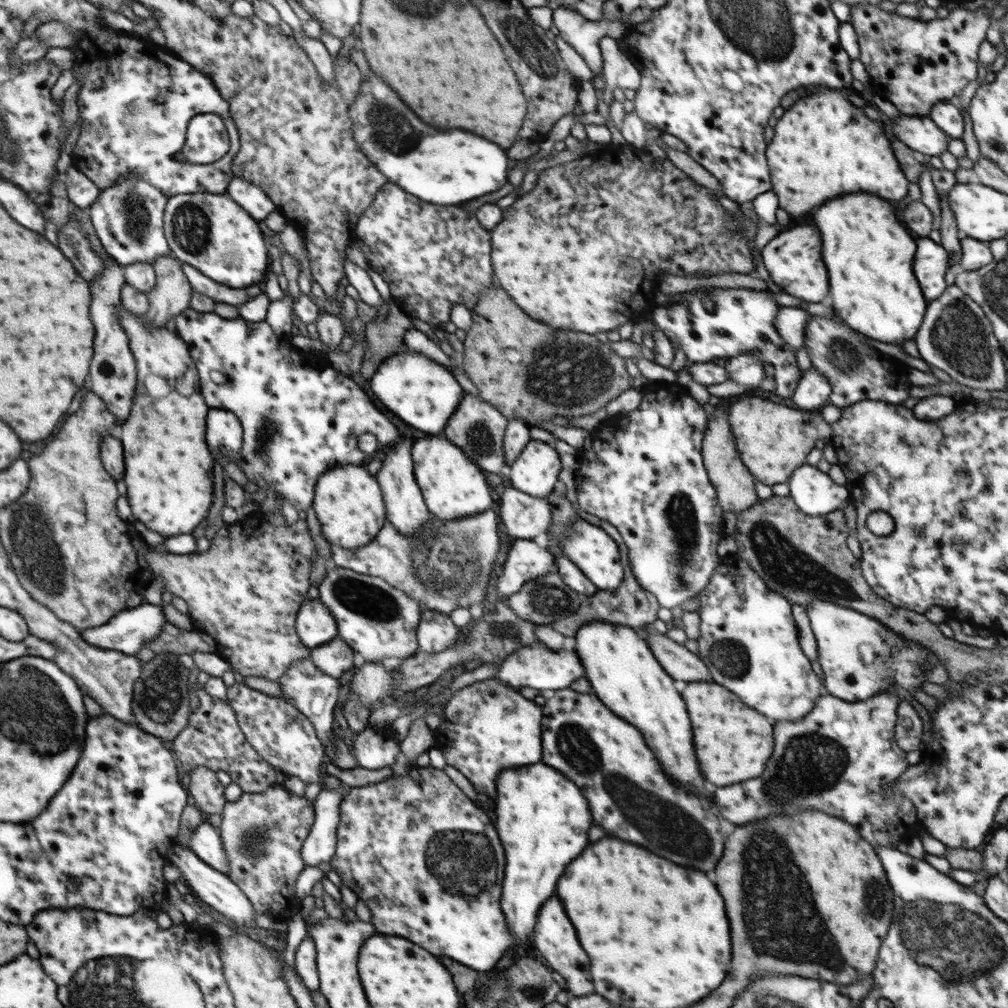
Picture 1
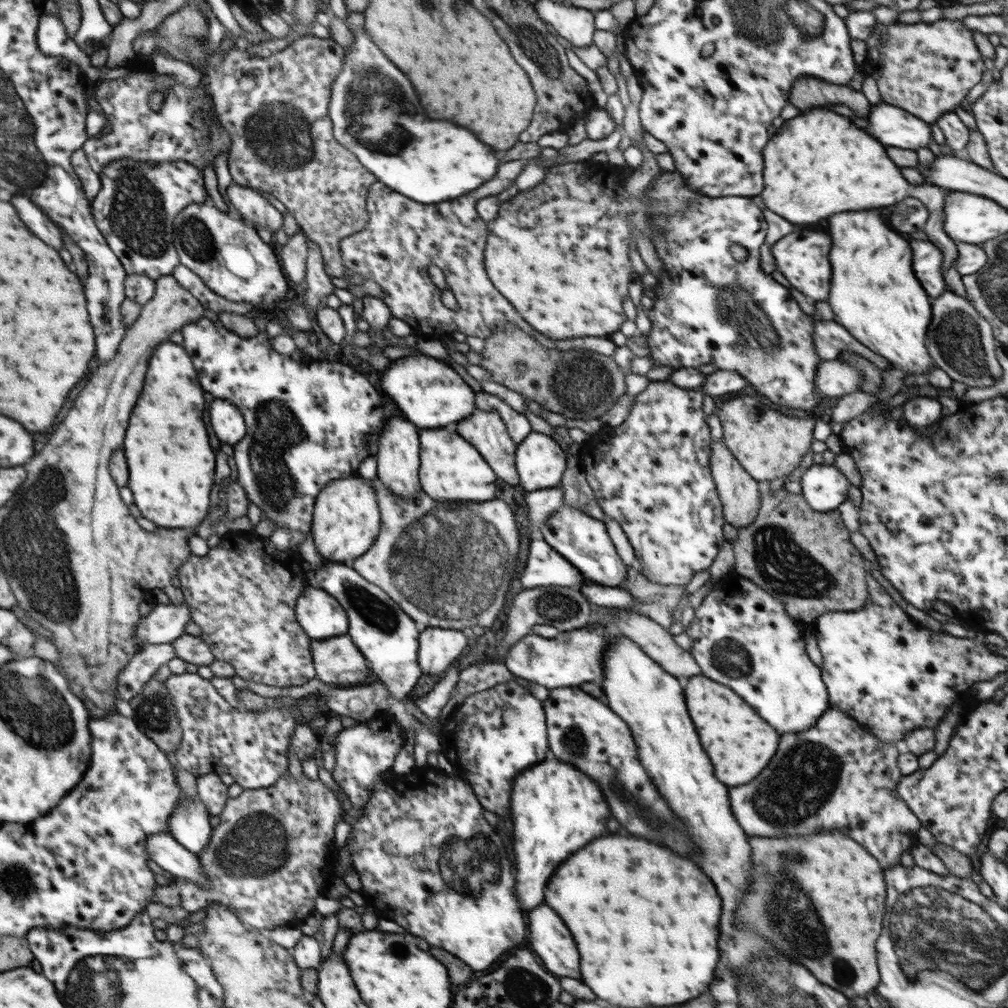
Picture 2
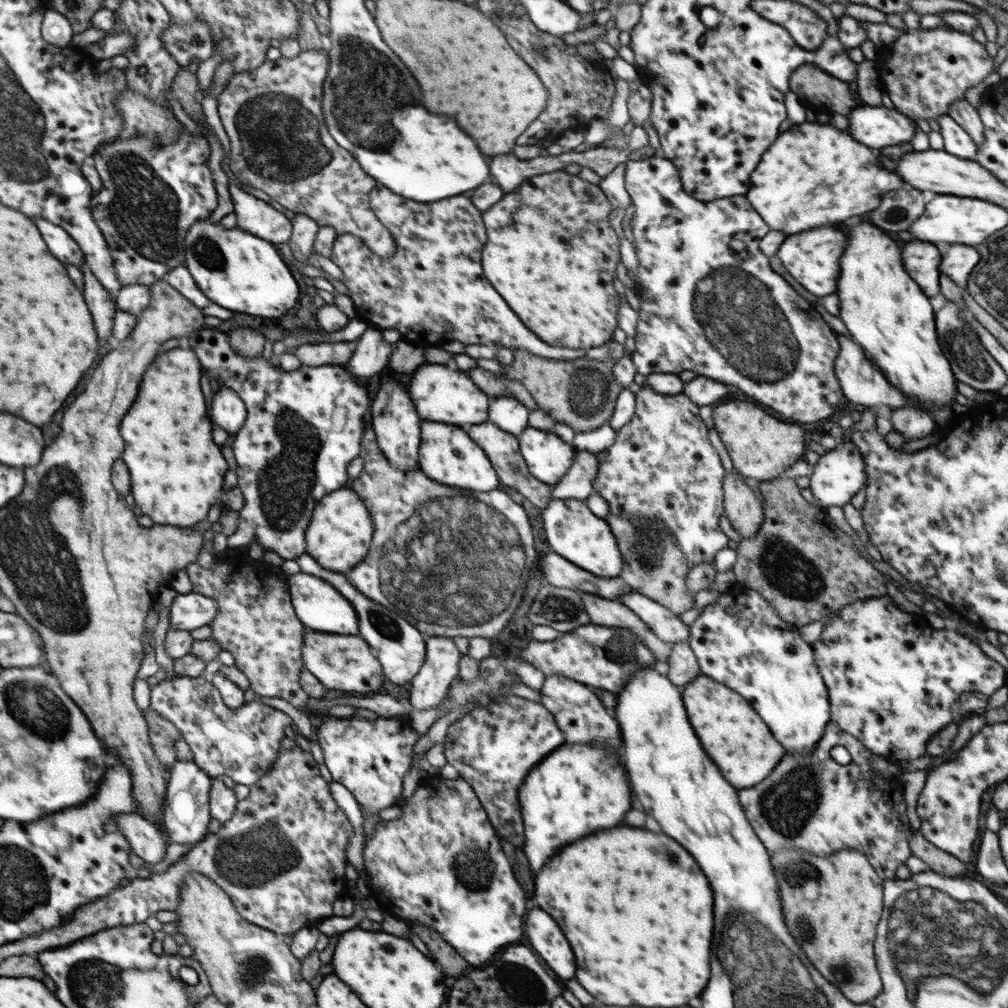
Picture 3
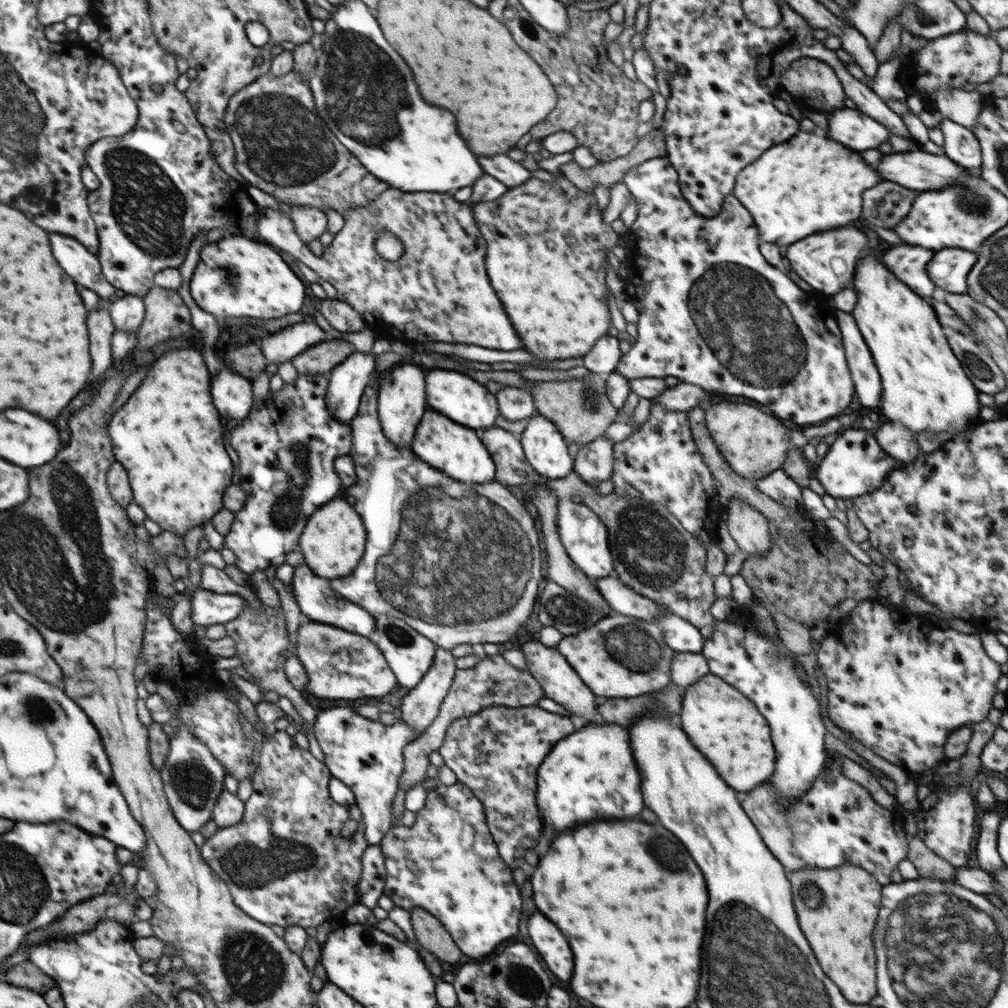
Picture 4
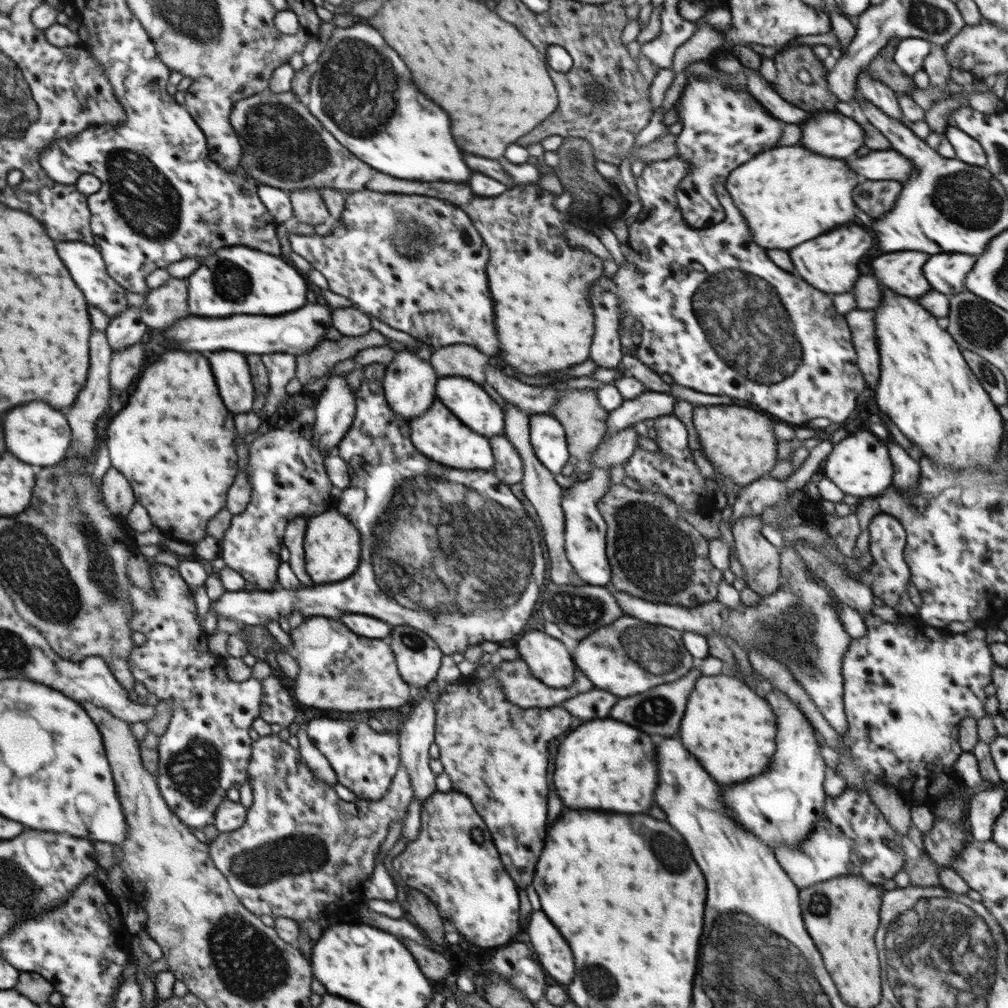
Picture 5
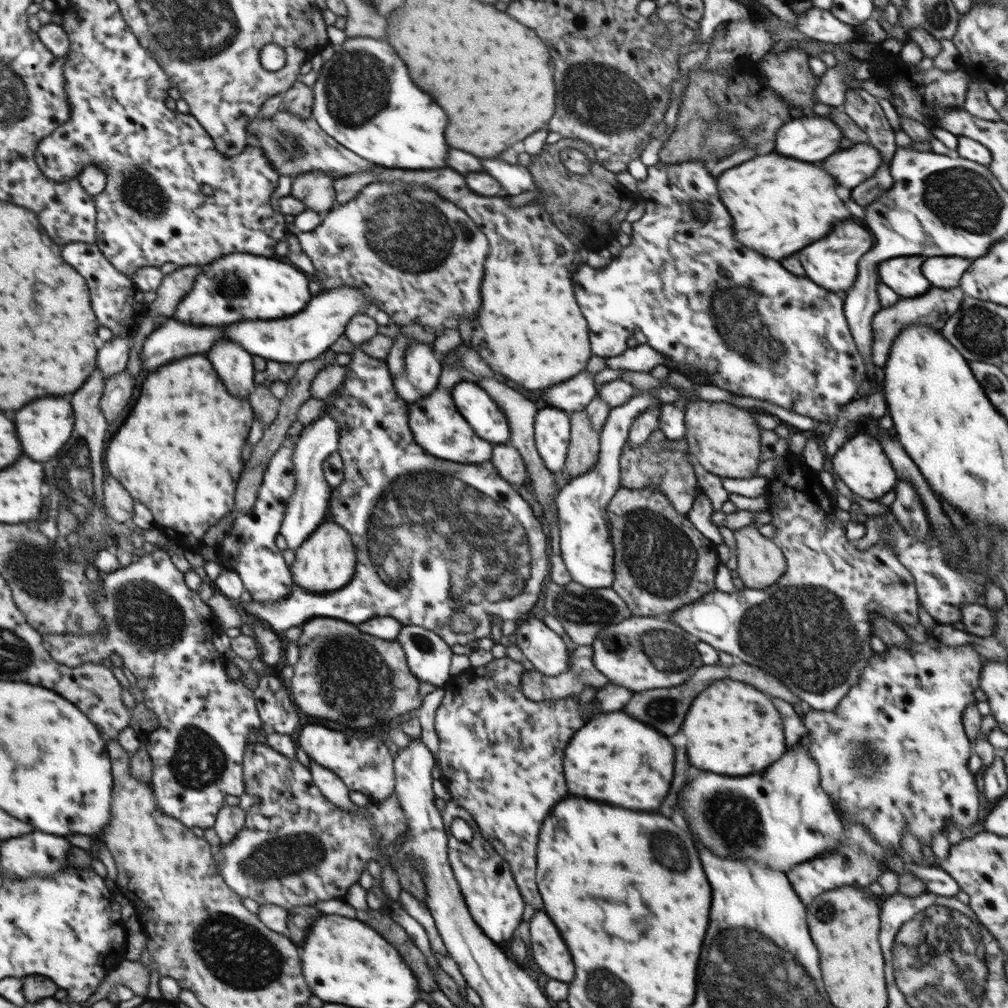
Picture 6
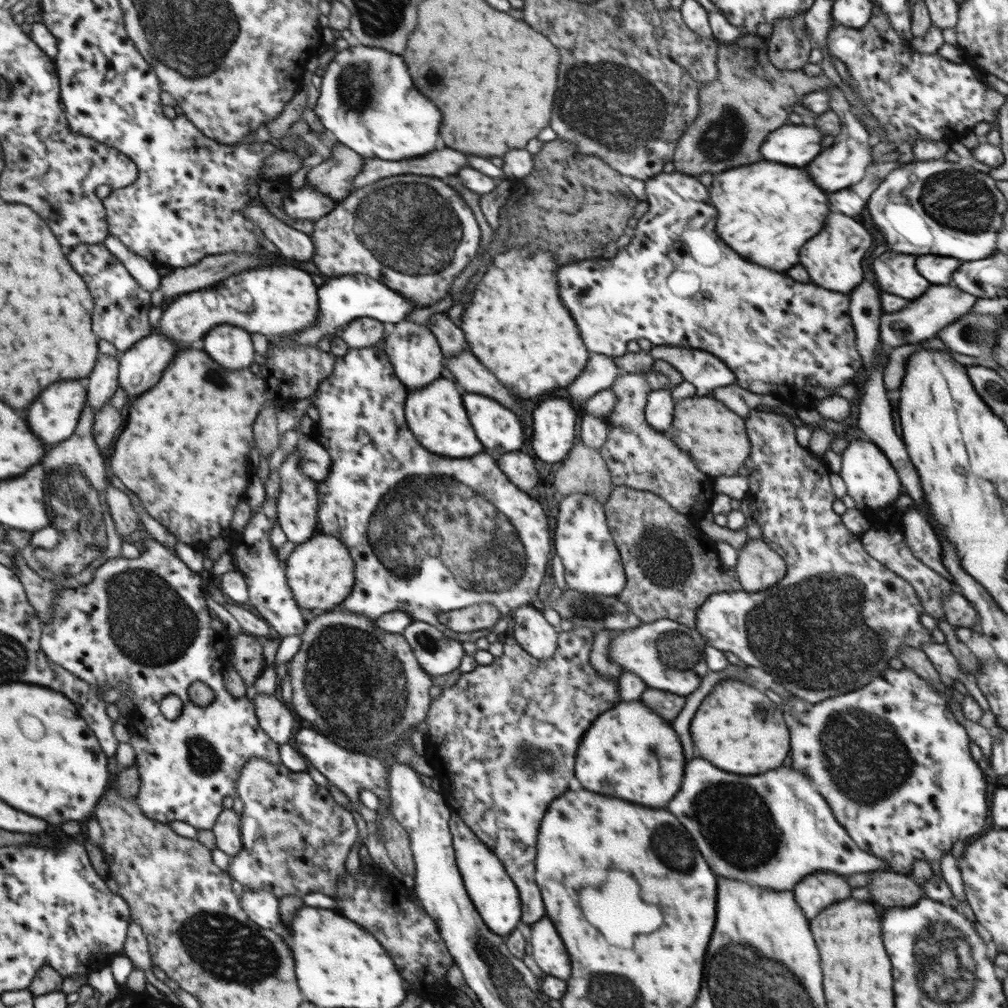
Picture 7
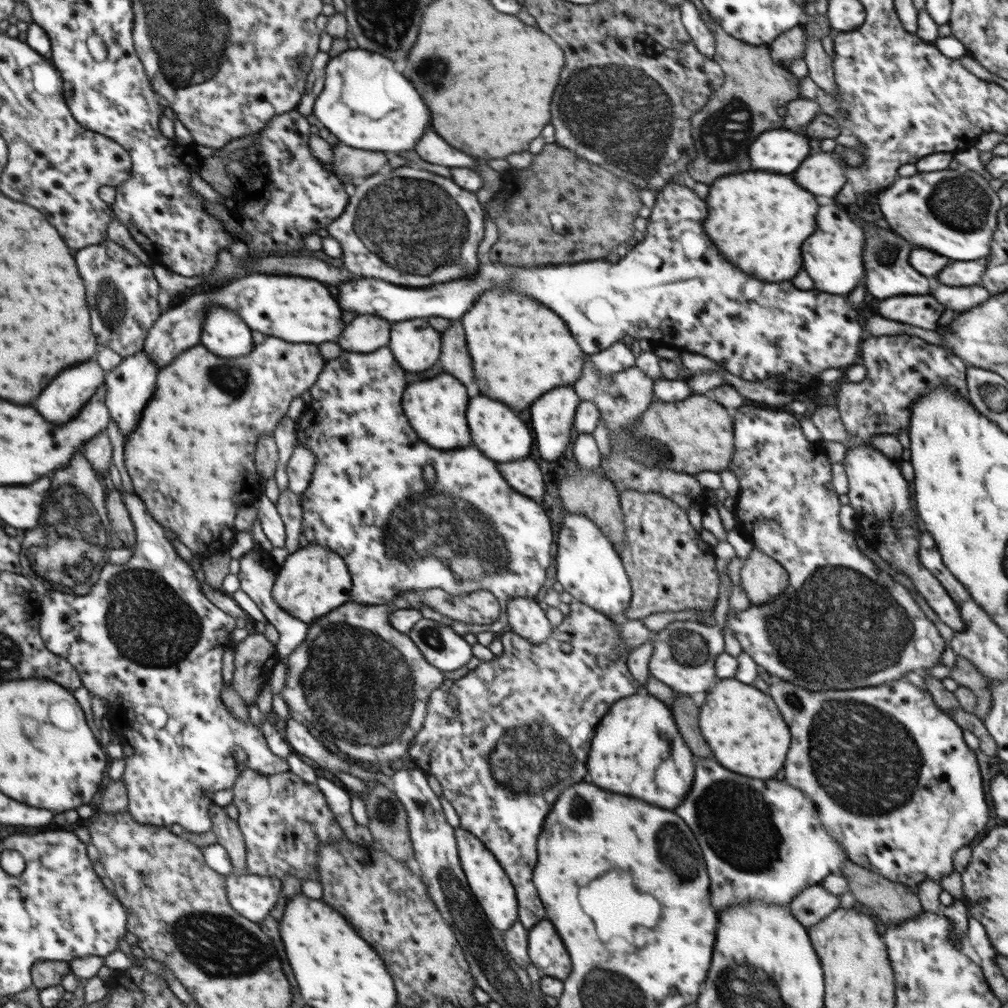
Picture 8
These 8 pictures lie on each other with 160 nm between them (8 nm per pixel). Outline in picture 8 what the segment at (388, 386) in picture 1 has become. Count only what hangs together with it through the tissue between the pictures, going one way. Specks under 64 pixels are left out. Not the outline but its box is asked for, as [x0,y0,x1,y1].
[466,396,532,462]

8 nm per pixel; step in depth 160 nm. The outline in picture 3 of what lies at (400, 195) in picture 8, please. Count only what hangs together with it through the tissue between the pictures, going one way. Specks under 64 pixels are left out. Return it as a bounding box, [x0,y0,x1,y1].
[229,184,586,360]

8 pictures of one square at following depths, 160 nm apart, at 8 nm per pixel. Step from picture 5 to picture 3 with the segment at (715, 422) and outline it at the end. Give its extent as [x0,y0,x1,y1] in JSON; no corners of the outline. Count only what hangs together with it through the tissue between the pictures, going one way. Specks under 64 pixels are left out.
[713,402,808,481]

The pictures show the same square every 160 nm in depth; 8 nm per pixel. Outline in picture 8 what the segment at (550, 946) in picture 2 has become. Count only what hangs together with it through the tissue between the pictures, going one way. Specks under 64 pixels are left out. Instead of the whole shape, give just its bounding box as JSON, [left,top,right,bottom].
[528,918,571,980]

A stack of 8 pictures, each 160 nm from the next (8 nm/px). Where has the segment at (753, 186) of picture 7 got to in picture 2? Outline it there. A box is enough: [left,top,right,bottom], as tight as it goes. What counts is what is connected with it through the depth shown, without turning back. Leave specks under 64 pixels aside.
[760,106,958,274]

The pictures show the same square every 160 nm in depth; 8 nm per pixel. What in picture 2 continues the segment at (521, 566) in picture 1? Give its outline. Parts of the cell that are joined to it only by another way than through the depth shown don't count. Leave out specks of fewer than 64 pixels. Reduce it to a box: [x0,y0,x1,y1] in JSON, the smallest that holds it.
[522,536,588,589]

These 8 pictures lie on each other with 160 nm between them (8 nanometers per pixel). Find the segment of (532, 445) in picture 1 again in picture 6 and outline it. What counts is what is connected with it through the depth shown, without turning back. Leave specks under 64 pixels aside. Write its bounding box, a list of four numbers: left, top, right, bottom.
[533,406,570,476]

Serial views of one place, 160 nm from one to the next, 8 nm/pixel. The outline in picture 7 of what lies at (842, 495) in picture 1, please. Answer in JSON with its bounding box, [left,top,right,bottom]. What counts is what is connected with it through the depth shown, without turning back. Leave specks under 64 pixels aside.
[839,440,903,513]

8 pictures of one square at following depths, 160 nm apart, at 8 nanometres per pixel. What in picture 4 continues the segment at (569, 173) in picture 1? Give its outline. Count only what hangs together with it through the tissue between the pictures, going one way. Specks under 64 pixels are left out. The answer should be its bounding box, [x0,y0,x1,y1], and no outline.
[472,175,620,360]

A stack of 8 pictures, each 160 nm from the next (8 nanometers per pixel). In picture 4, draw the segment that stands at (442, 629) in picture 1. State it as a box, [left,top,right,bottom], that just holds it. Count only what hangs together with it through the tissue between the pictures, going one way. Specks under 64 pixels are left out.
[398,646,457,734]

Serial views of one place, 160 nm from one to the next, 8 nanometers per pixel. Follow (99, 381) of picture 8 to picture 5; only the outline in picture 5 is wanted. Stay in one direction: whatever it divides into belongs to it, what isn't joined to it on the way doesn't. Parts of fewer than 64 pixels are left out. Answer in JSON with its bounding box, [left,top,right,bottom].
[6,402,70,466]

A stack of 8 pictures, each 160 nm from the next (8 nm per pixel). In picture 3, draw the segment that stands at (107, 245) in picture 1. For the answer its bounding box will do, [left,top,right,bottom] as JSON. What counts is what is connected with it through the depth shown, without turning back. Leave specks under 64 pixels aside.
[91,122,218,286]

